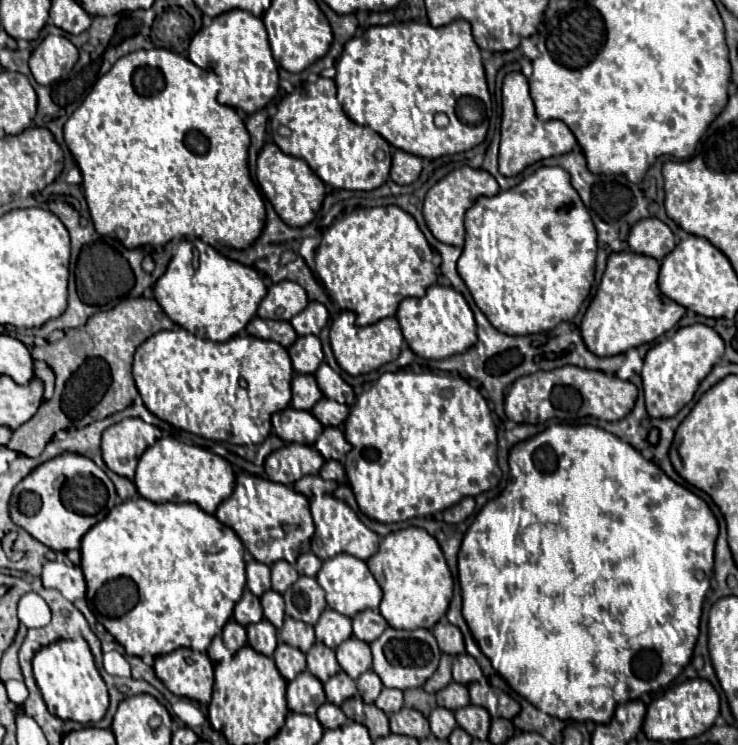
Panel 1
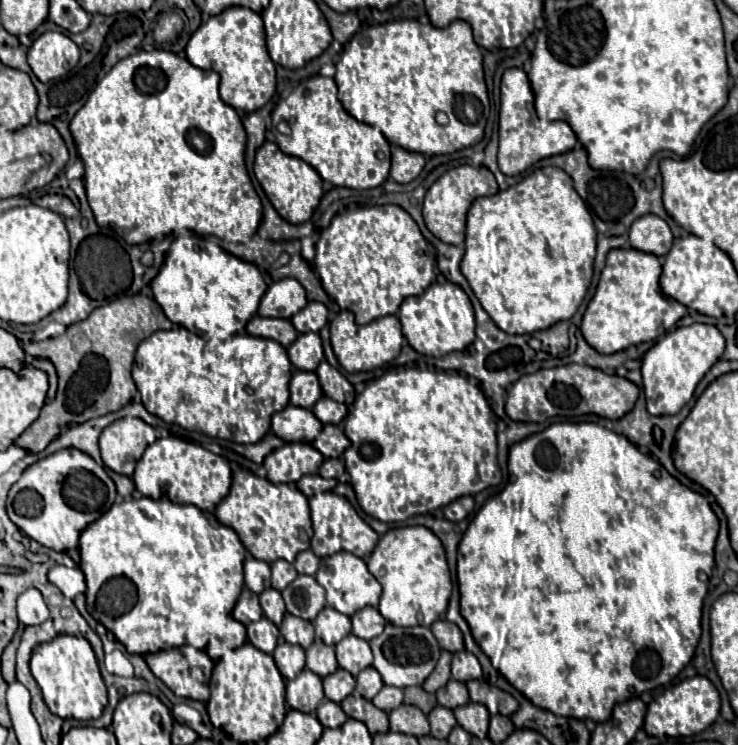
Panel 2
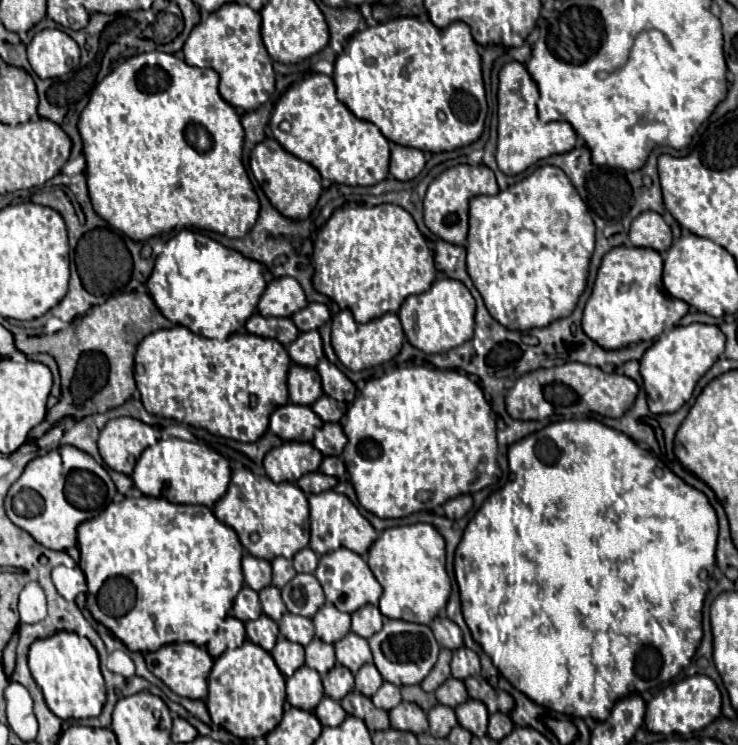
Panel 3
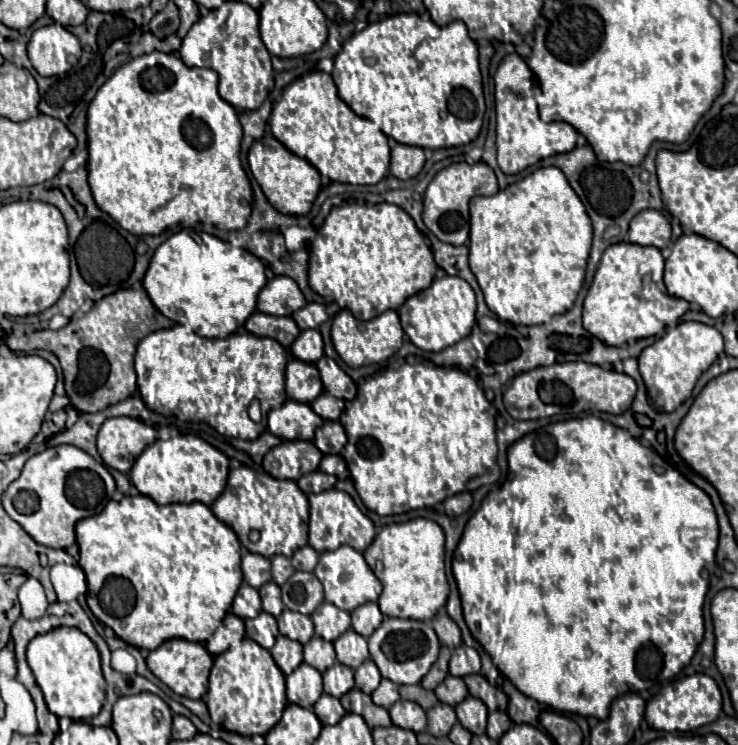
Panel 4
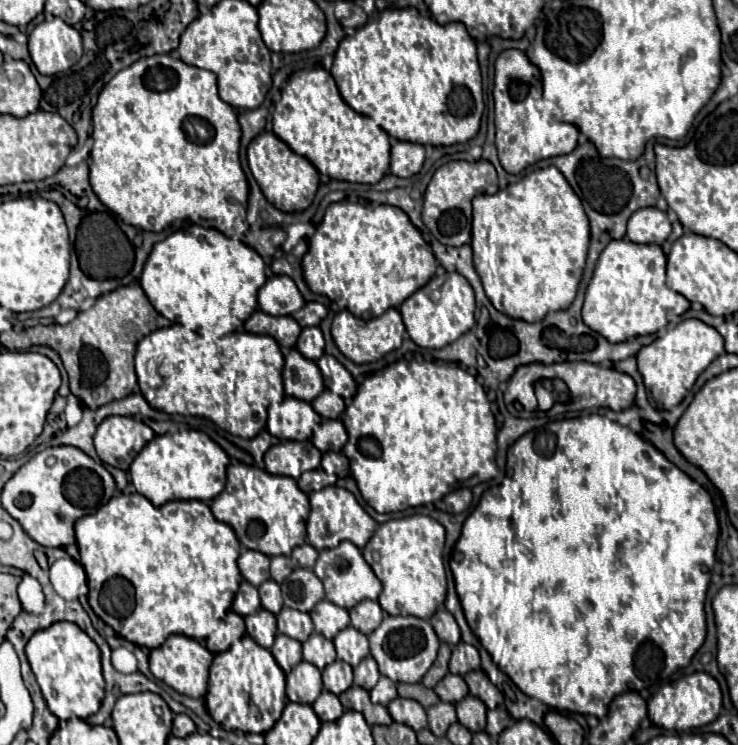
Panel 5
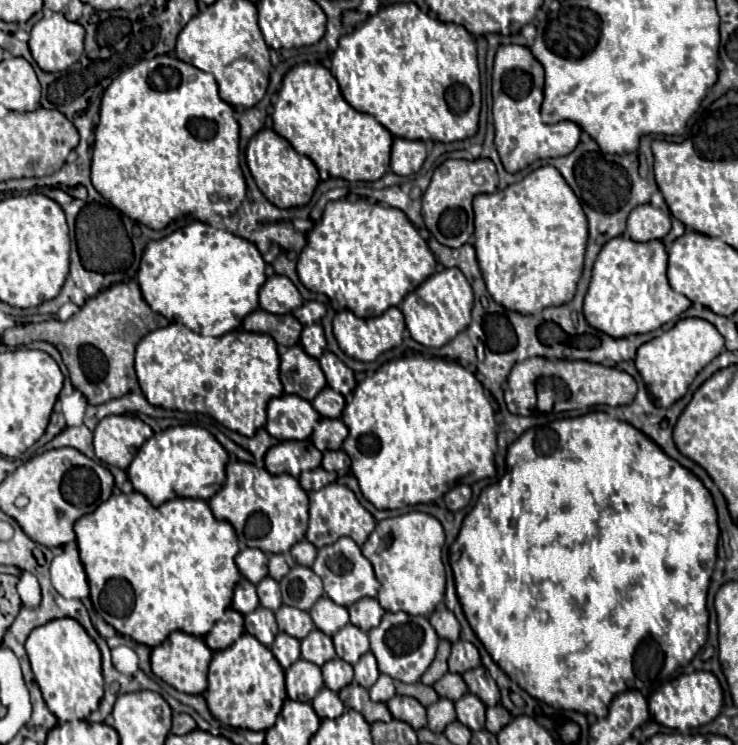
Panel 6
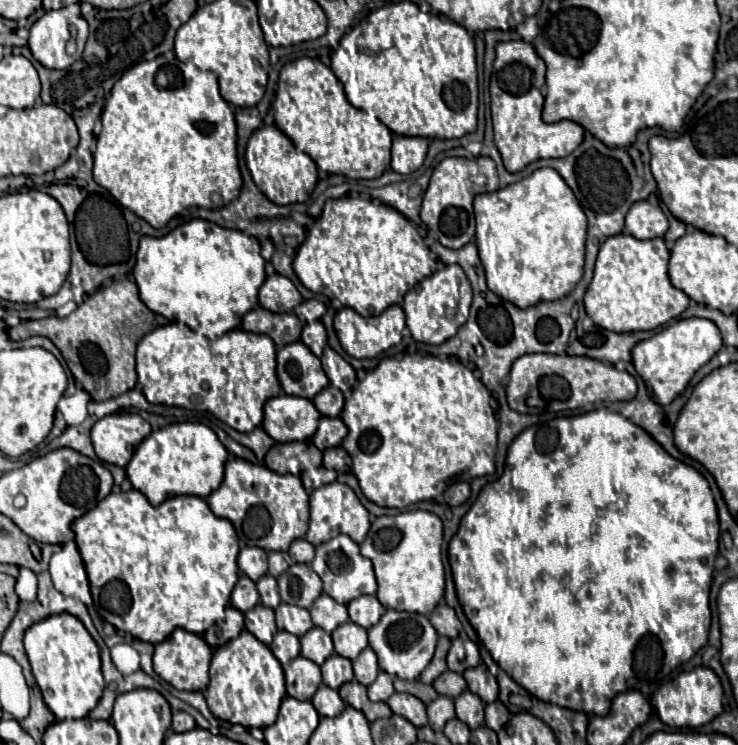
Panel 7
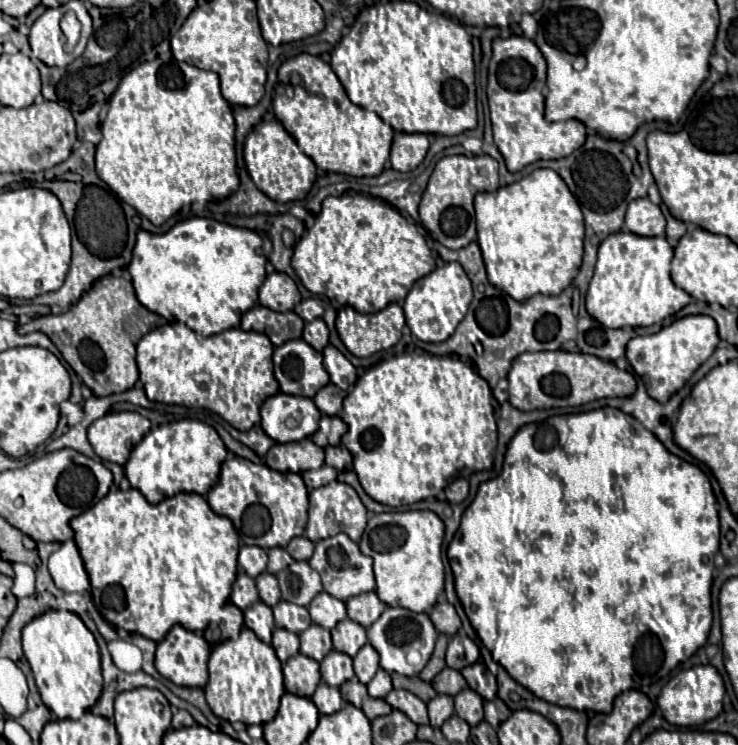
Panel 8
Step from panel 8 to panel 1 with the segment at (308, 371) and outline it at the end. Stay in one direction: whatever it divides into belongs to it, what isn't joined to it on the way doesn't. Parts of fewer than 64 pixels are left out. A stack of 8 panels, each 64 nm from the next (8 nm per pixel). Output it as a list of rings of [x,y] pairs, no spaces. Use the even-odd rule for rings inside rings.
[[[296,374],[292,378],[292,406],[298,410],[312,410],[312,406],[322,398],[314,374]]]

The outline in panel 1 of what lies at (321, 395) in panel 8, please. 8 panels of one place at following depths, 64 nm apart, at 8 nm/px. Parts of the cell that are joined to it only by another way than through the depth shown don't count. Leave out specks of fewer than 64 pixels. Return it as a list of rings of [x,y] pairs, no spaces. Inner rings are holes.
[[[322,398],[312,408],[312,414],[324,426],[340,426],[346,420],[346,416],[348,416],[348,406],[346,404],[340,404],[340,402],[334,402],[334,400],[328,400],[328,398]]]

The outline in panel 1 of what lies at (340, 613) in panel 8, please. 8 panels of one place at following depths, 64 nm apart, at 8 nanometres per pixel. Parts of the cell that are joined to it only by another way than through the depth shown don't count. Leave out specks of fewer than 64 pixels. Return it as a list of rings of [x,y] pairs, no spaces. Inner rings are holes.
[[[326,608],[322,612],[322,616],[318,618],[314,630],[316,630],[316,640],[318,642],[324,642],[328,648],[336,648],[346,638],[352,636],[352,622],[350,622],[348,616],[338,614],[332,608]]]

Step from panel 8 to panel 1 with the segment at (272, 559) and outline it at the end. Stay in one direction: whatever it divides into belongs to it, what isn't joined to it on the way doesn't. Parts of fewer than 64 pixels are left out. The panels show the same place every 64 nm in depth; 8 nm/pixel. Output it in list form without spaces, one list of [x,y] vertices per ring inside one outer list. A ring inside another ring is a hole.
[[[280,560],[276,564],[272,564],[272,590],[276,592],[284,592],[286,588],[290,588],[296,580],[298,580],[298,572],[294,566],[290,566],[288,562]]]

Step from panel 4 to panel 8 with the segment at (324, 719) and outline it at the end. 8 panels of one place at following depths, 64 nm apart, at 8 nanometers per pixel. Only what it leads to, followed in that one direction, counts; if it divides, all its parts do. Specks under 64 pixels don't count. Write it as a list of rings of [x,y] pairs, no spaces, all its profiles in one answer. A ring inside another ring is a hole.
[[[324,682],[318,684],[318,688],[316,688],[314,696],[312,696],[312,702],[320,710],[320,714],[334,714],[344,704],[344,700],[340,696],[340,690],[338,688],[332,688],[332,686],[324,684]]]

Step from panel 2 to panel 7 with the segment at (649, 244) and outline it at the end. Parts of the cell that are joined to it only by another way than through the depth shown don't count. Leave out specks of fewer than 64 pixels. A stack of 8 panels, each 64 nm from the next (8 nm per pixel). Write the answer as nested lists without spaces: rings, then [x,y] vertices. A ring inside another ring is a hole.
[[[640,200],[632,204],[632,208],[626,214],[626,230],[634,238],[648,240],[664,236],[668,230],[668,220],[660,210],[660,206],[654,206],[648,200]]]

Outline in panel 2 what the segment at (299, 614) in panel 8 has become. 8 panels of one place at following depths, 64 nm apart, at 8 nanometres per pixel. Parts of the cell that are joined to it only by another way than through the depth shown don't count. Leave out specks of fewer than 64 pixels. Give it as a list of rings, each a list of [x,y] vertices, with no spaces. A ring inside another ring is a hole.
[[[284,614],[284,620],[280,624],[280,634],[286,642],[298,644],[302,648],[308,648],[314,642],[312,622],[298,618],[298,616],[292,616],[292,614]]]

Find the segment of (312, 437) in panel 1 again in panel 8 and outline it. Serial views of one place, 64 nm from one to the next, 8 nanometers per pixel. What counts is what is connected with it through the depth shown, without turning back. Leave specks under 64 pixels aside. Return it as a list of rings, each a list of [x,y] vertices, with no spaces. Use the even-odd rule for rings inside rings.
[[[278,392],[262,404],[260,416],[264,432],[274,442],[286,444],[312,436],[322,414],[310,398]]]

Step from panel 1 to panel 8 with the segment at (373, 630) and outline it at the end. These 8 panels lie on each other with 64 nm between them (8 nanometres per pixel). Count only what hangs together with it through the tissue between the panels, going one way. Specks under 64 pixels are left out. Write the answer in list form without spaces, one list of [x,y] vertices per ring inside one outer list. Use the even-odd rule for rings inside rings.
[[[364,592],[358,596],[352,596],[346,600],[346,608],[348,608],[348,616],[362,624],[362,626],[370,626],[378,620],[378,616],[384,612],[386,604],[376,596],[376,592]]]

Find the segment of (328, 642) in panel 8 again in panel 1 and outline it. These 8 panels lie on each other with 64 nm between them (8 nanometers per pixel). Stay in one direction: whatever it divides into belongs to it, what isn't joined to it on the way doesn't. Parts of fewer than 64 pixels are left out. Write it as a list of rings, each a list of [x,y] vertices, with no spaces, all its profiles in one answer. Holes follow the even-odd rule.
[[[316,642],[308,652],[306,652],[306,662],[308,662],[308,670],[320,680],[328,680],[330,676],[334,676],[336,672],[340,672],[340,666],[336,662],[336,654],[332,648],[324,646],[322,642]]]

